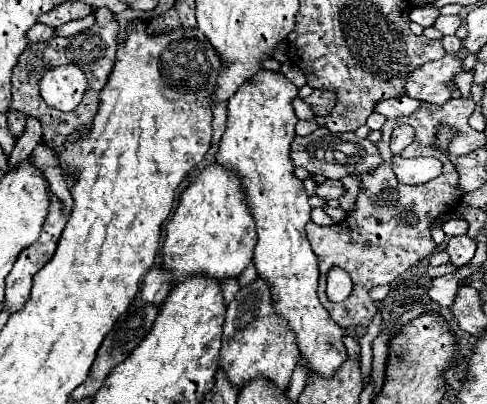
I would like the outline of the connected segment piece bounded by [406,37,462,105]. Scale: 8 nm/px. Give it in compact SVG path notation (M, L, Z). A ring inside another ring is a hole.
M442 37L441 41L446 47L446 55L438 61L424 63L410 75L406 83L408 97L436 105L442 105L452 97L448 83L462 71L462 59L456 57L456 53L462 51L462 43L458 37Z

